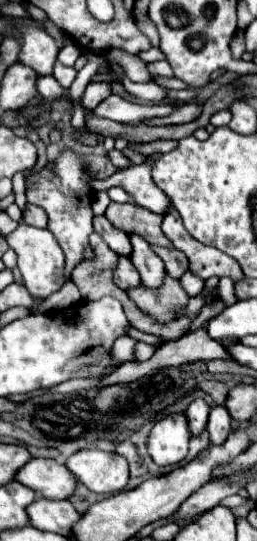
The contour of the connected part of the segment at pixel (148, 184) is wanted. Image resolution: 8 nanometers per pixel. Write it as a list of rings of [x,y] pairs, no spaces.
[[[147,164],[119,170],[104,180],[94,179],[89,185],[96,193],[113,186],[125,188],[125,192],[135,198],[139,206],[145,206],[147,210],[157,214],[165,214],[169,208],[169,198],[151,180],[151,166]]]

